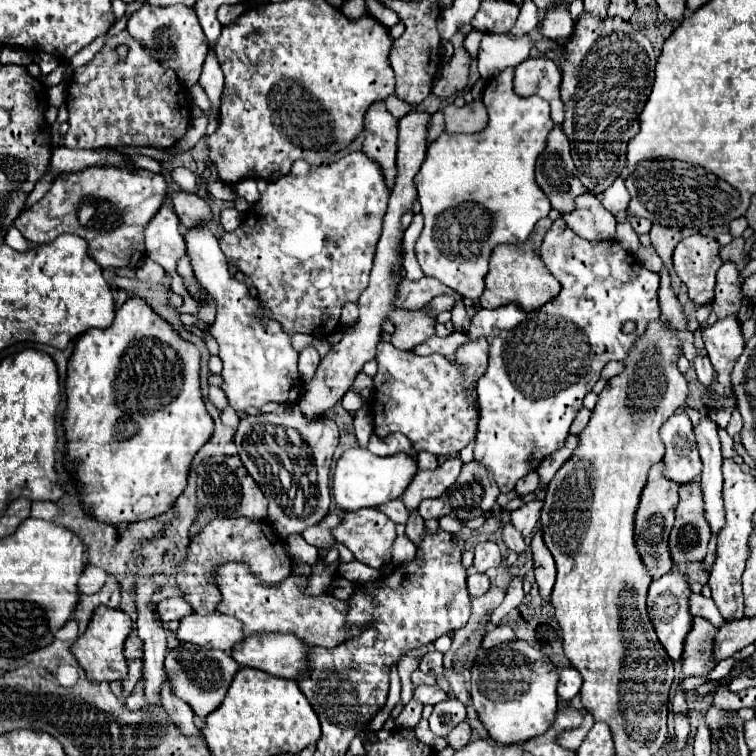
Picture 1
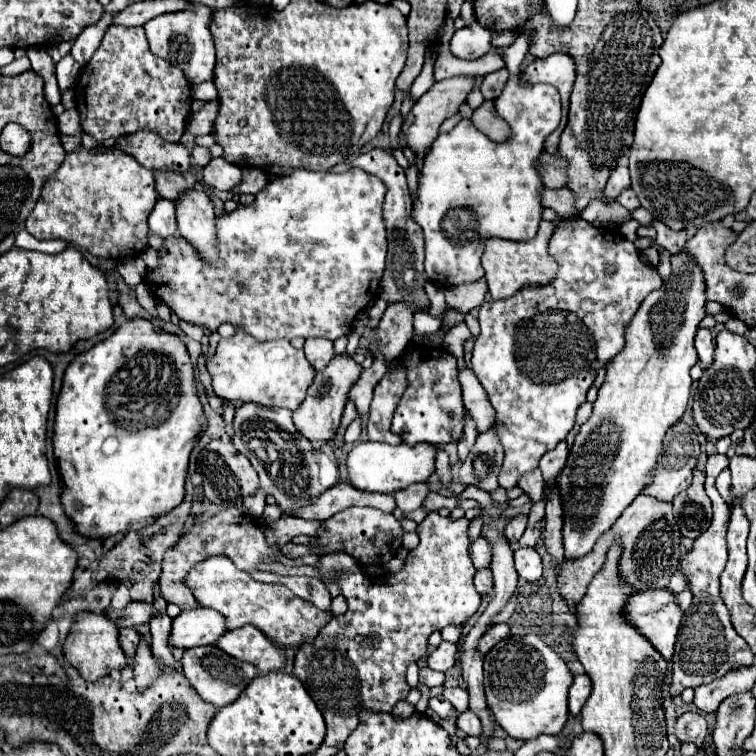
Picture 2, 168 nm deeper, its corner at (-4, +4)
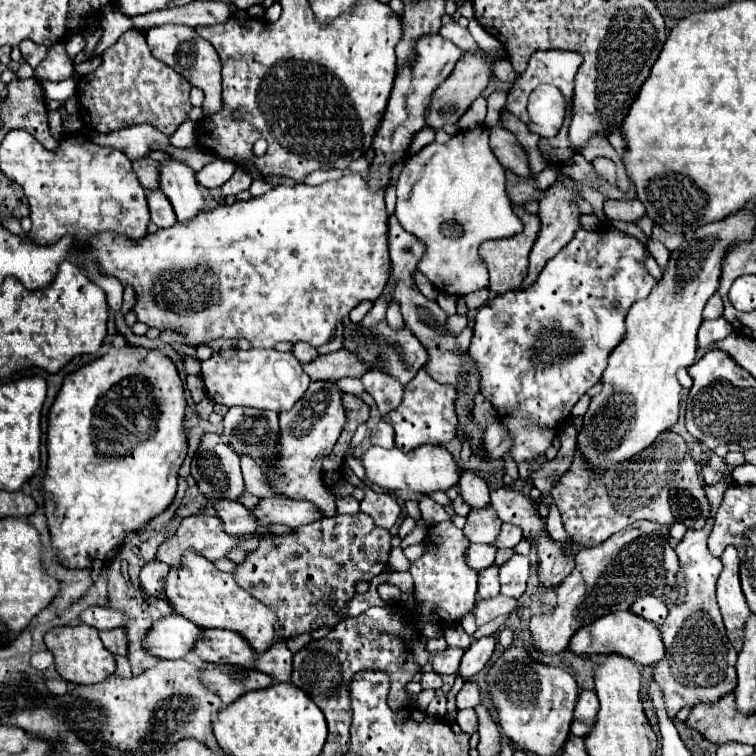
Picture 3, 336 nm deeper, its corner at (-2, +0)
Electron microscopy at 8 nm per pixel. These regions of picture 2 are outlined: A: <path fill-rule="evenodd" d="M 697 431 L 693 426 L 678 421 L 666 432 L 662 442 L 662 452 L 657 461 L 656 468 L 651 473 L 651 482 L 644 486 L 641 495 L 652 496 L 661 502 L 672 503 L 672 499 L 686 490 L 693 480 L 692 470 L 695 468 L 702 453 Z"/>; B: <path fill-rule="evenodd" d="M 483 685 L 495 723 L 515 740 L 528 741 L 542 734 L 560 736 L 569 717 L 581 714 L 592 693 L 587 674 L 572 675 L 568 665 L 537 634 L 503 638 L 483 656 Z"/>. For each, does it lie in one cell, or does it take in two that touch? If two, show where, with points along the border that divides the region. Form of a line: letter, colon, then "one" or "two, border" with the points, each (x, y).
A: one
B: two, border (574, 675), (568, 690), (568, 713), (570, 715)

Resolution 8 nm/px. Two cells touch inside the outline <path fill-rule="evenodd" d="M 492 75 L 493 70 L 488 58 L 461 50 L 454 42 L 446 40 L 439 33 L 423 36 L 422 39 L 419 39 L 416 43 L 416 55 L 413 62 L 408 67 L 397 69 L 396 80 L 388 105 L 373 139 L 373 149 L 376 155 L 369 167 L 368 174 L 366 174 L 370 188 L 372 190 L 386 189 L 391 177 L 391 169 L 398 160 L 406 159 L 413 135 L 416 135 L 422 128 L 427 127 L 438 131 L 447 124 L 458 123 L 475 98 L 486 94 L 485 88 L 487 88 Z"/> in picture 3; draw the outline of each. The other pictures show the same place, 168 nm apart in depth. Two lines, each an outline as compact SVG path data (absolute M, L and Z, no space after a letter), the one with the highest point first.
M439 33L430 34L423 36L416 43L416 55L413 62L408 67L397 69L388 105L373 139L373 149L376 155L366 174L369 180L368 185L372 190L386 189L394 164L398 160L406 159L413 135L425 127L424 115L432 93L450 76L452 69L464 53L464 50L461 50L451 40L440 36Z
M470 51L465 52L452 69L450 76L432 93L424 115L425 127L438 131L447 124L458 123L475 98L486 94L485 88L487 88L492 75L493 70L488 58L480 57L477 53Z

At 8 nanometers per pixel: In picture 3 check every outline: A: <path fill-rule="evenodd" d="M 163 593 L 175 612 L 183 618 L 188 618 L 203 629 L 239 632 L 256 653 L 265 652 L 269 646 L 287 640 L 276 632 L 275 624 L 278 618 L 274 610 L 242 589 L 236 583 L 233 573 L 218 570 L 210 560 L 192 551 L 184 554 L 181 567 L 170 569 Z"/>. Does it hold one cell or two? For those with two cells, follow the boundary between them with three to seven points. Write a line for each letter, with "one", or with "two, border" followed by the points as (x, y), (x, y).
A: one

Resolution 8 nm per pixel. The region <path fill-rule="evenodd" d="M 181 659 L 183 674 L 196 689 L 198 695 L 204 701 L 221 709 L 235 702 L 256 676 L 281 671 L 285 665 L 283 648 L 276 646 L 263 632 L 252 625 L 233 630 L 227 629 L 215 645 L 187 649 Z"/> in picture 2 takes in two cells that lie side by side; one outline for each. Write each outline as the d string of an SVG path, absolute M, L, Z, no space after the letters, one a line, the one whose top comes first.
M252 625L227 629L215 645L228 656L254 665L259 670L259 675L281 671L285 665L283 648L276 646Z
M216 645L187 649L181 659L183 674L186 675L191 686L196 689L198 695L204 701L221 709L227 704L235 702L240 693L259 675L259 670L254 665L228 656Z

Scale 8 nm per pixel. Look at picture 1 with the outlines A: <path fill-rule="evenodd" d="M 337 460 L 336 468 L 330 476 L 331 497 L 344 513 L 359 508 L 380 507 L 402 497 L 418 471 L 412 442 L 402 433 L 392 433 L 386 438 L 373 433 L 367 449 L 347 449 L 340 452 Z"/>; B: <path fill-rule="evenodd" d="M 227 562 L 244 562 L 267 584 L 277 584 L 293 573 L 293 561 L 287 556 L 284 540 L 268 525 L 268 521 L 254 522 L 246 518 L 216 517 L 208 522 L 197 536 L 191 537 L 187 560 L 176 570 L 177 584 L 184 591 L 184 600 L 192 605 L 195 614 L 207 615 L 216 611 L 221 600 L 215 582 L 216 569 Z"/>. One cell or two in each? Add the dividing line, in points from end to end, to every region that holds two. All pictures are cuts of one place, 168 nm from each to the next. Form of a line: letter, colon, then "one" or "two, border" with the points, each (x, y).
A: two, border (367, 449), (374, 454), (383, 456), (398, 452), (414, 454)
B: one

